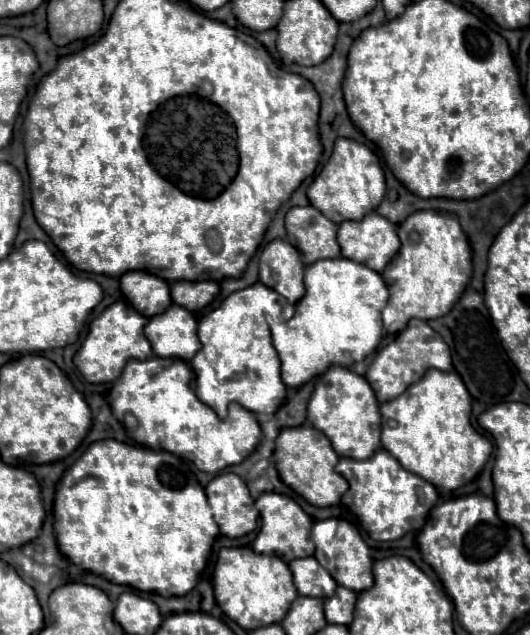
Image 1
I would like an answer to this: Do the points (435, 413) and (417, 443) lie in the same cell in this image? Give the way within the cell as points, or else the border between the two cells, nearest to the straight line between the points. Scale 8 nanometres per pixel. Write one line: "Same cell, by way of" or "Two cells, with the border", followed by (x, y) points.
Same cell, by way of (423, 427)

